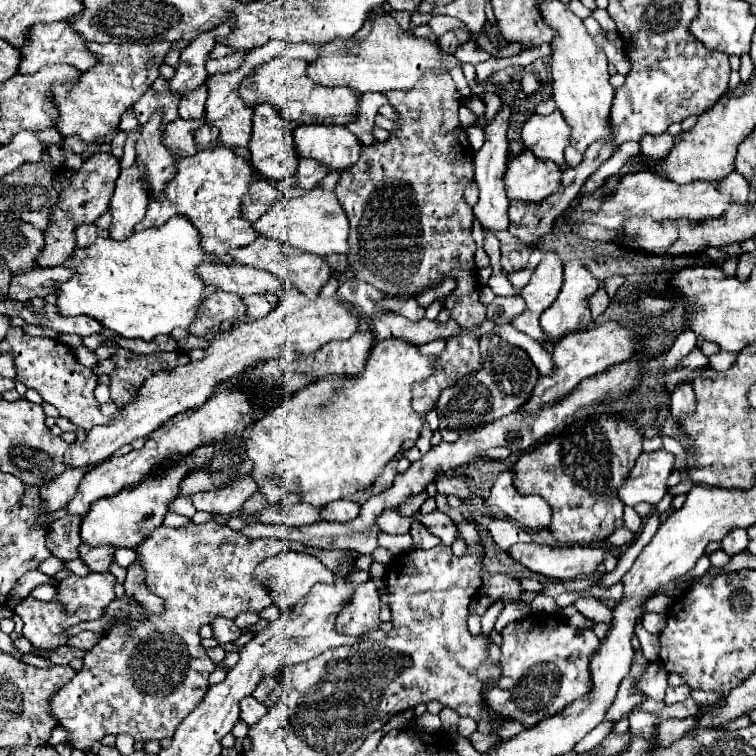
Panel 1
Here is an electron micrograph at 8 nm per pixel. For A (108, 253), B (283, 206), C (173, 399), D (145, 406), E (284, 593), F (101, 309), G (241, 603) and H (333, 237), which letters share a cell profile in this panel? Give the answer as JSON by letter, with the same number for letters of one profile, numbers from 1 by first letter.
{"A":1,"B":2,"C":3,"D":3,"E":4,"F":1,"G":5,"H":2}

